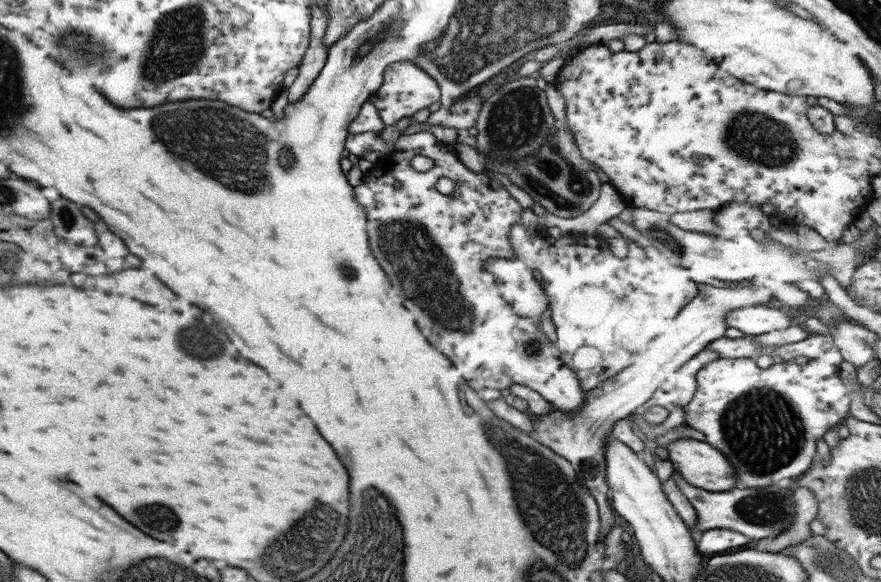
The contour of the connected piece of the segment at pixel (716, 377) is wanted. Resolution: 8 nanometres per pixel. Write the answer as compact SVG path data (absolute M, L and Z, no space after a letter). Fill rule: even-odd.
M836 345L820 358L808 358L802 365L783 361L768 369L758 367L755 358L718 356L697 372L696 392L685 406L685 425L700 430L706 442L724 454L742 488L764 488L782 478L794 479L811 467L820 437L830 428L838 428L849 416L851 390L840 377L842 361Z

